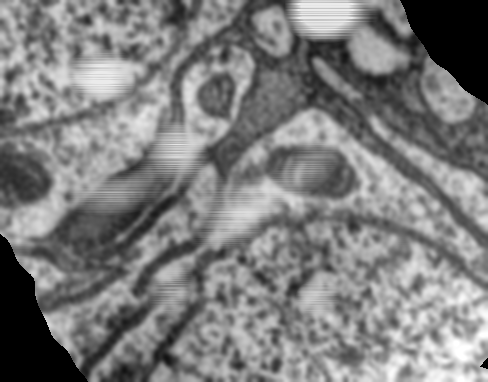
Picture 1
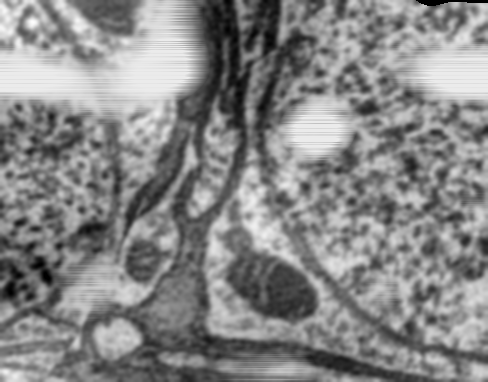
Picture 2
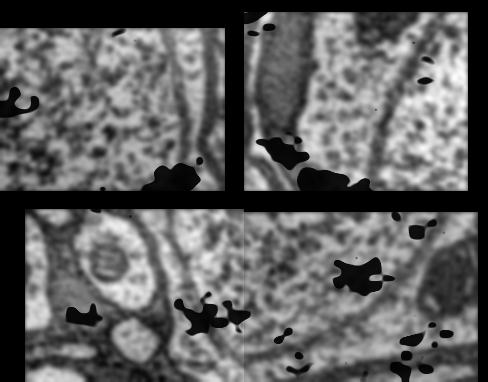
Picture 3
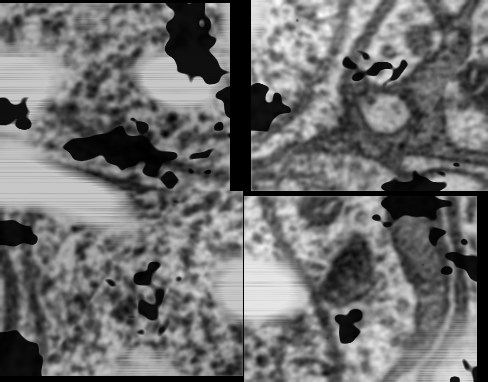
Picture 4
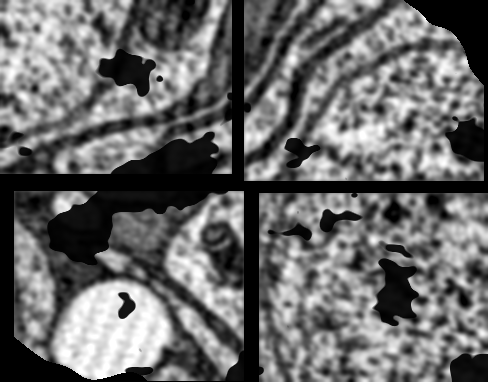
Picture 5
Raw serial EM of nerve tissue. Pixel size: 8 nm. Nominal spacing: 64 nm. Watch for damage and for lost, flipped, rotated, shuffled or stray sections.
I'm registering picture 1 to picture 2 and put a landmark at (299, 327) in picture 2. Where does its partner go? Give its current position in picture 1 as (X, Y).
(353, 159)

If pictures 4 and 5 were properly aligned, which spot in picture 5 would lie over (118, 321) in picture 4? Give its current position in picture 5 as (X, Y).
(412, 218)

